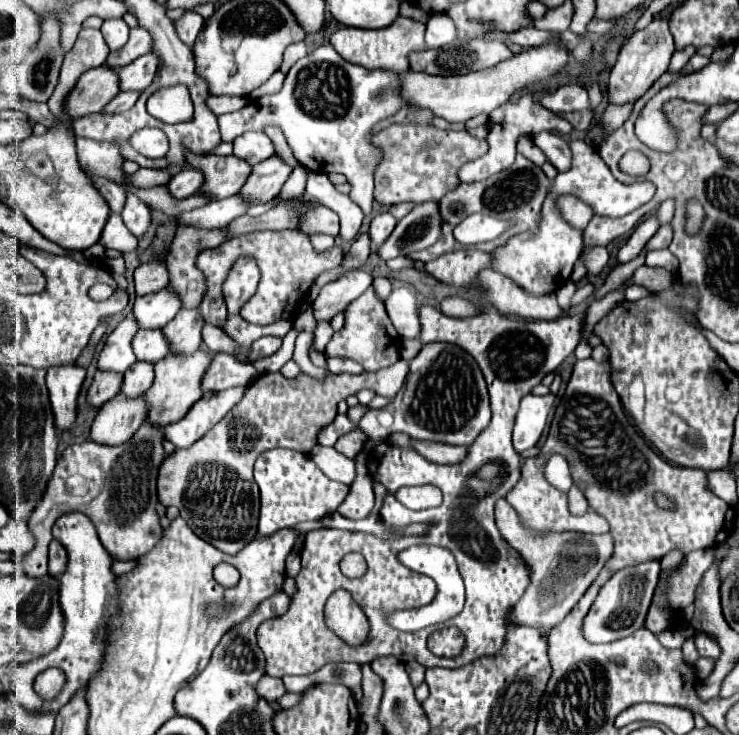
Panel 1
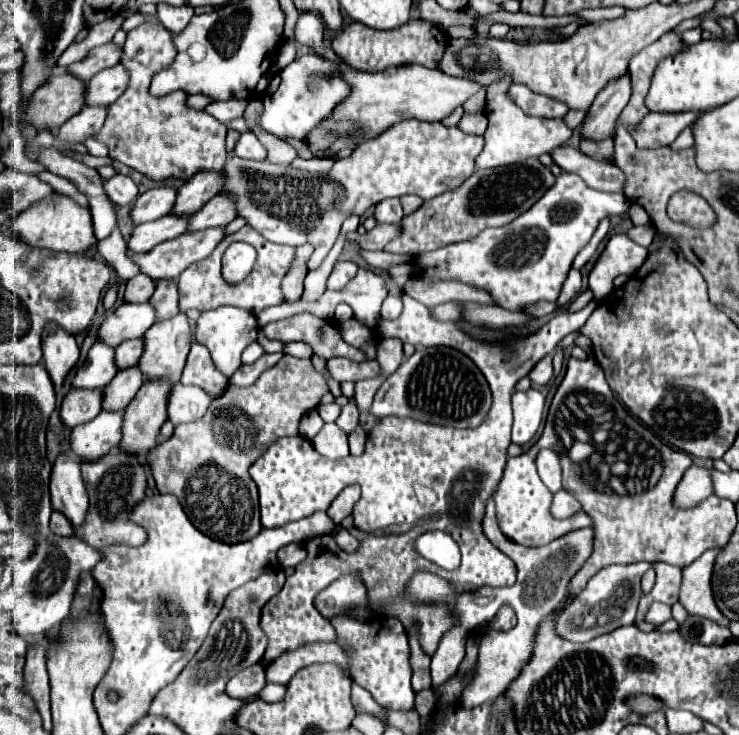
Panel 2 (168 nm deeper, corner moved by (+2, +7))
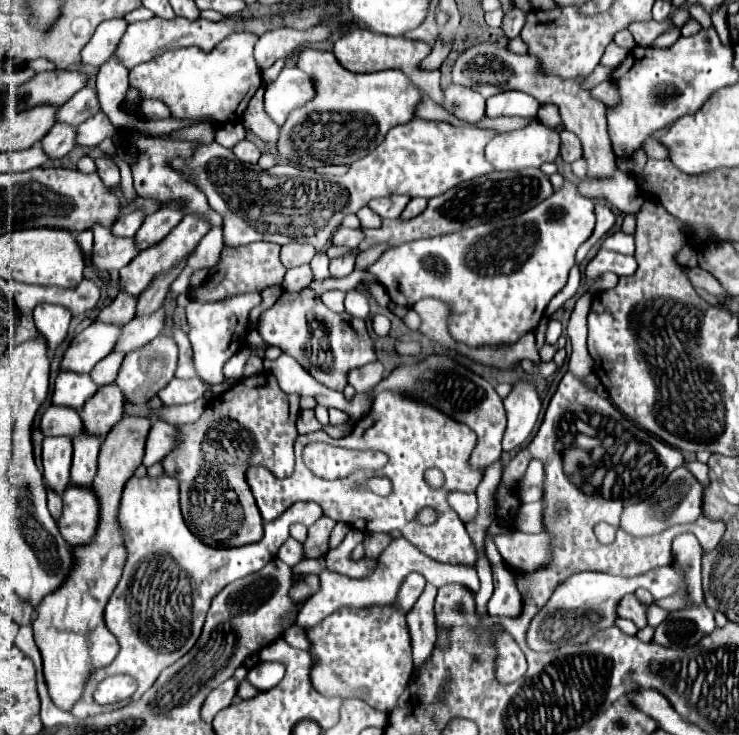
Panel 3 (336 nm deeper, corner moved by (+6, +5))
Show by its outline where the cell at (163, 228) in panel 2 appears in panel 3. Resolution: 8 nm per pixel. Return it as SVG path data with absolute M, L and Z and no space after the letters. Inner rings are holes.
M93 226L93 234L95 240L91 250L91 264L101 272L121 270L139 254L133 238L117 238L109 228L103 226Z

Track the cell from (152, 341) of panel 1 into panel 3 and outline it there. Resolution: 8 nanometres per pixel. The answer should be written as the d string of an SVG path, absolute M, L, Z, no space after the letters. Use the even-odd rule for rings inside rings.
M111 352L101 362L95 364L95 368L93 368L93 372L89 372L89 376L95 380L95 384L99 388L101 386L107 386L107 384L113 384L115 378L117 378L117 372L119 372L121 362L123 362L123 354Z

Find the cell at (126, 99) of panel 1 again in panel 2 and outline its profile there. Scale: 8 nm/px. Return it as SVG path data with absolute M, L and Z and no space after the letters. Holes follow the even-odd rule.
M85 106L79 114L69 118L59 128L59 138L67 142L85 142L91 134L95 134L107 116L107 106Z

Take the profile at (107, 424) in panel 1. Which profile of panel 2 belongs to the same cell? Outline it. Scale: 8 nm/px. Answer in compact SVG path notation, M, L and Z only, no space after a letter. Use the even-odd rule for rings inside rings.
M101 410L93 420L75 426L71 432L71 450L77 458L99 458L109 454L119 442L123 428L123 414L121 412L107 412Z

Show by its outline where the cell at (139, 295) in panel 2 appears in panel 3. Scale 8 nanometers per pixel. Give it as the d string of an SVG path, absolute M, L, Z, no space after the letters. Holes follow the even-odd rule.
M121 292L107 308L103 308L97 316L97 322L105 322L105 324L121 324L125 326L129 320L133 320L135 316L135 304L137 298L129 296L125 292Z

